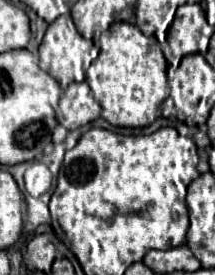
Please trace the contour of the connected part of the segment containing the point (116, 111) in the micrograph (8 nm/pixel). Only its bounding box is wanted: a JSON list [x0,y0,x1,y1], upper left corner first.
[85,23,169,127]

